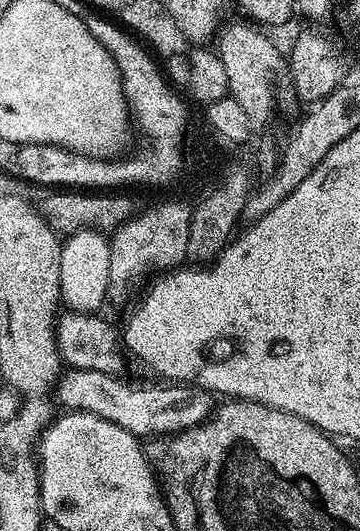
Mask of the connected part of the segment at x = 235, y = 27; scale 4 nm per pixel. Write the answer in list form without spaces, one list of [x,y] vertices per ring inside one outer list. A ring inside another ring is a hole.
[[[247,20],[242,21],[228,21],[220,29],[217,35],[217,53],[229,76],[230,97],[235,98],[241,108],[245,108],[245,113],[253,124],[259,124],[270,120],[271,109],[275,106],[275,74],[271,71],[275,46],[262,34],[264,31],[258,25]]]

